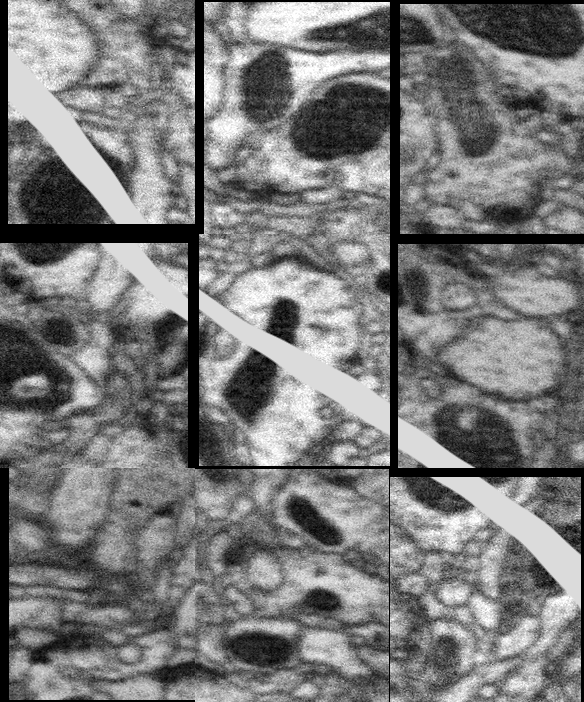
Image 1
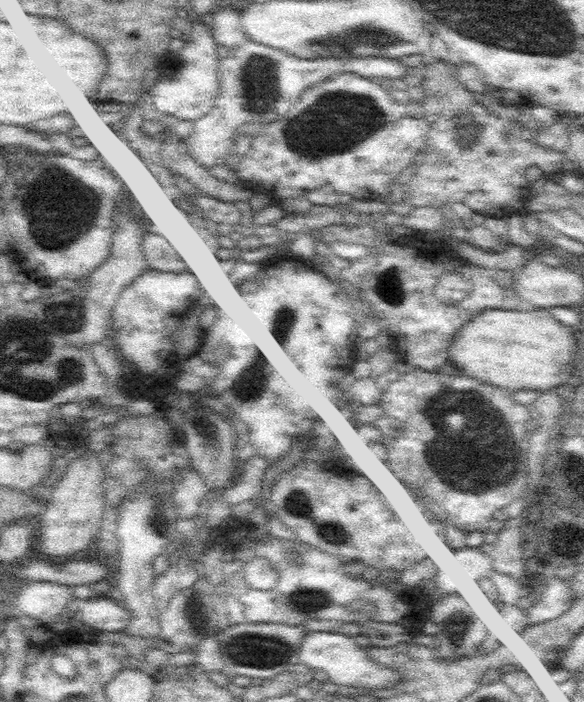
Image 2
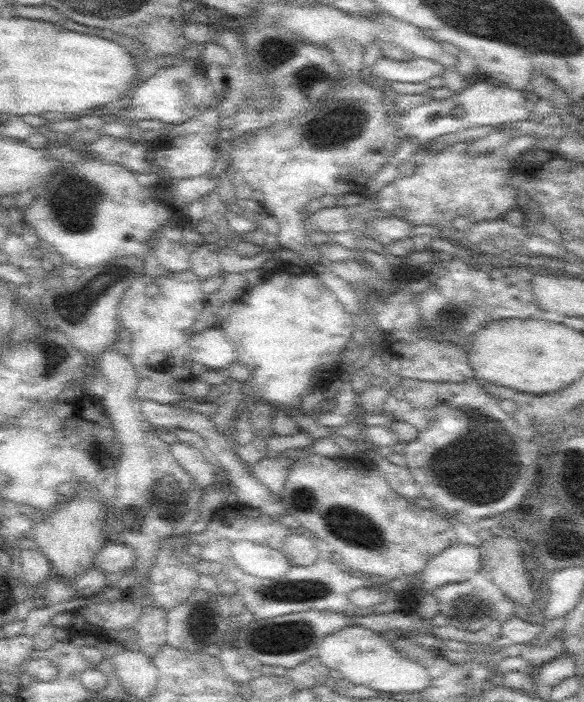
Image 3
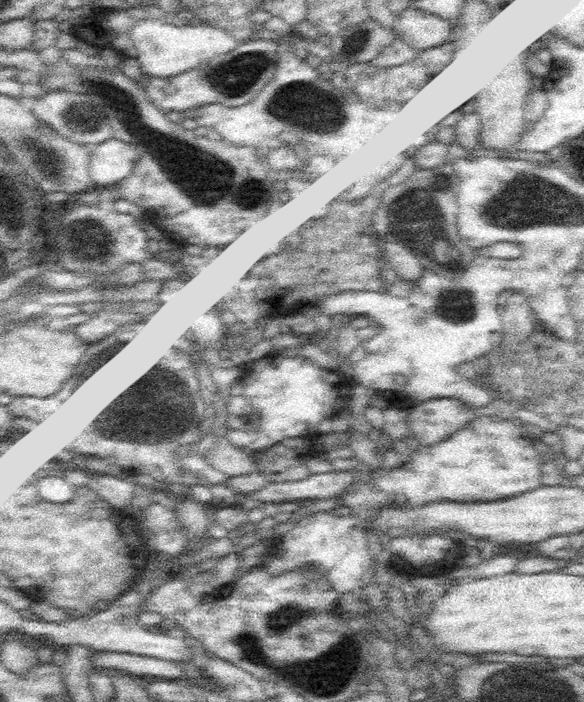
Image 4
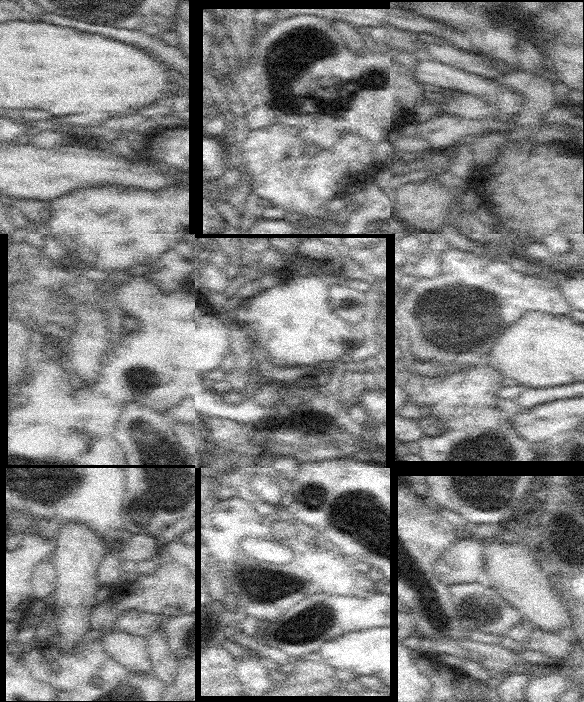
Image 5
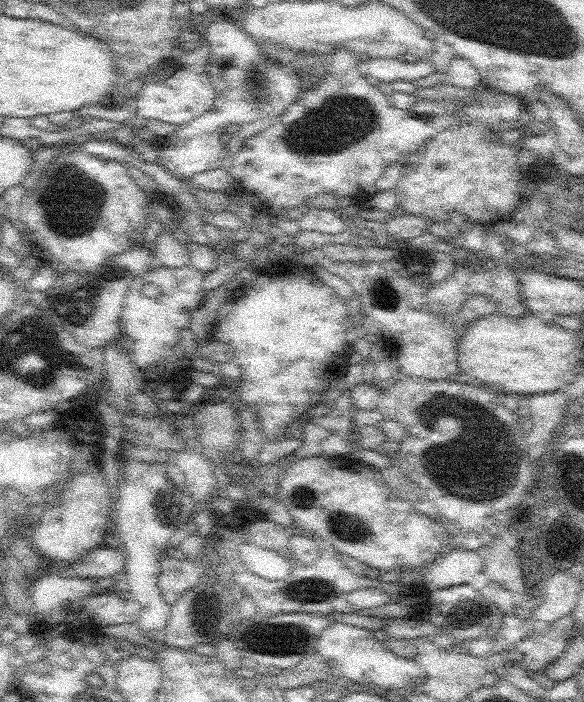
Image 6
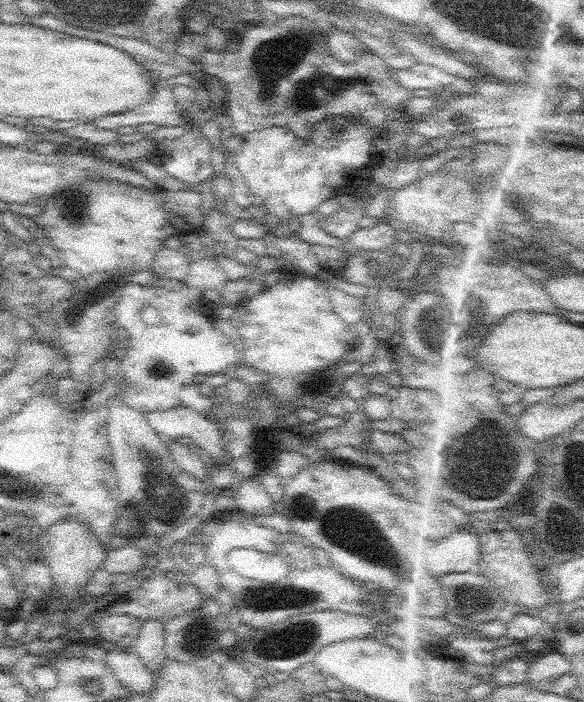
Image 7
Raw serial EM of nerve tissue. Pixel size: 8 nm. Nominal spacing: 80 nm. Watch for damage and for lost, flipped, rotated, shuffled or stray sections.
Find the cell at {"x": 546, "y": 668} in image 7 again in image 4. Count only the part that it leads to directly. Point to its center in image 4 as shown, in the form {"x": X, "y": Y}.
{"x": 15, "y": 34}

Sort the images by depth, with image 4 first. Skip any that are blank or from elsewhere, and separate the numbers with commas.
4, 5, 7, 3, 6, 2, 1

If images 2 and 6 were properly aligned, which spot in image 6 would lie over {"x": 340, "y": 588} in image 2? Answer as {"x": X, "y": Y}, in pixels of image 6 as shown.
{"x": 350, "y": 580}

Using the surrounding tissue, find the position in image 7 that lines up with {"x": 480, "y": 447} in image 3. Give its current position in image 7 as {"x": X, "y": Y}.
{"x": 481, "y": 441}

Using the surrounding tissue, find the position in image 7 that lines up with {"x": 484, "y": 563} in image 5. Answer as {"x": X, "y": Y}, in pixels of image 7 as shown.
{"x": 477, "y": 549}

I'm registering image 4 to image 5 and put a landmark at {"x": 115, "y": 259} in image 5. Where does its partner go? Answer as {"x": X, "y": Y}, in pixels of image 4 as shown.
{"x": 494, "y": 430}

